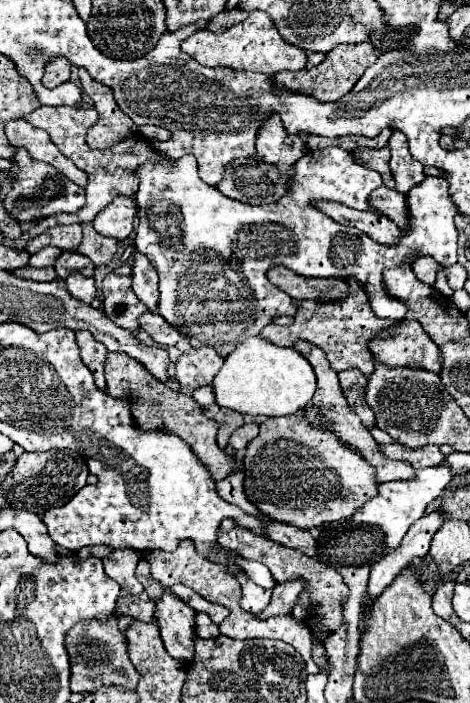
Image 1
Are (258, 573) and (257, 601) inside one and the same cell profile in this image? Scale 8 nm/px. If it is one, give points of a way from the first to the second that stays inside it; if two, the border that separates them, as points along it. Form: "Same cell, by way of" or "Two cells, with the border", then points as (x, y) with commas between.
Two cells, with the border (240, 570), (244, 571), (244, 573), (251, 580), (253, 580), (253, 582), (255, 582), (255, 584), (258, 584), (263, 588), (272, 589)

